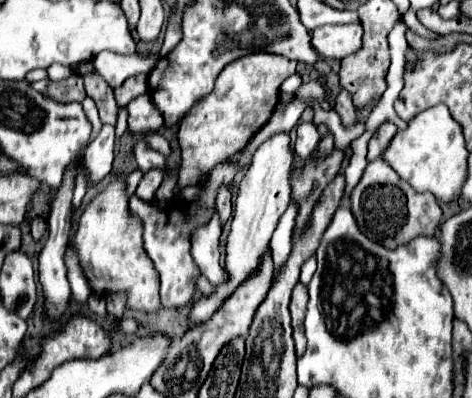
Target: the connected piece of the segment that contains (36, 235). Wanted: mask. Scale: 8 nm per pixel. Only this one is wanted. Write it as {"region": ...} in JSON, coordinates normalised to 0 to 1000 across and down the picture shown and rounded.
{"region":[[[74,545],[66,555],[66,590],[70,590],[70,601],[83,606],[95,590],[95,580],[100,580],[100,555],[91,545]]]}

